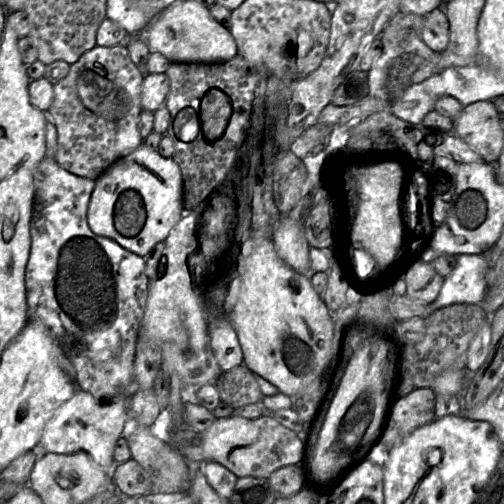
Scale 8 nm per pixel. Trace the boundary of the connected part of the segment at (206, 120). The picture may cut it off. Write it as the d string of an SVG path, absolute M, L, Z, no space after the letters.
M216 88L206 92L200 104L200 122L204 137L210 142L220 139L231 118L231 104L227 95Z

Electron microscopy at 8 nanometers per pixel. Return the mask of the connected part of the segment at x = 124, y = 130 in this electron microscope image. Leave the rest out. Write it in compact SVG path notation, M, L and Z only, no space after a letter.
M127 45L95 46L70 66L67 76L53 85L53 102L46 113L57 129L57 163L79 177L97 181L116 161L131 154L142 143L138 121L142 109L144 75L132 62Z

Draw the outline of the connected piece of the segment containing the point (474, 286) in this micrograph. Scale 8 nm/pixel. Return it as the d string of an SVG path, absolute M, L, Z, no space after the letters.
M485 254L457 255L455 269L445 277L437 298L429 303L430 311L459 303L481 304L486 292Z

